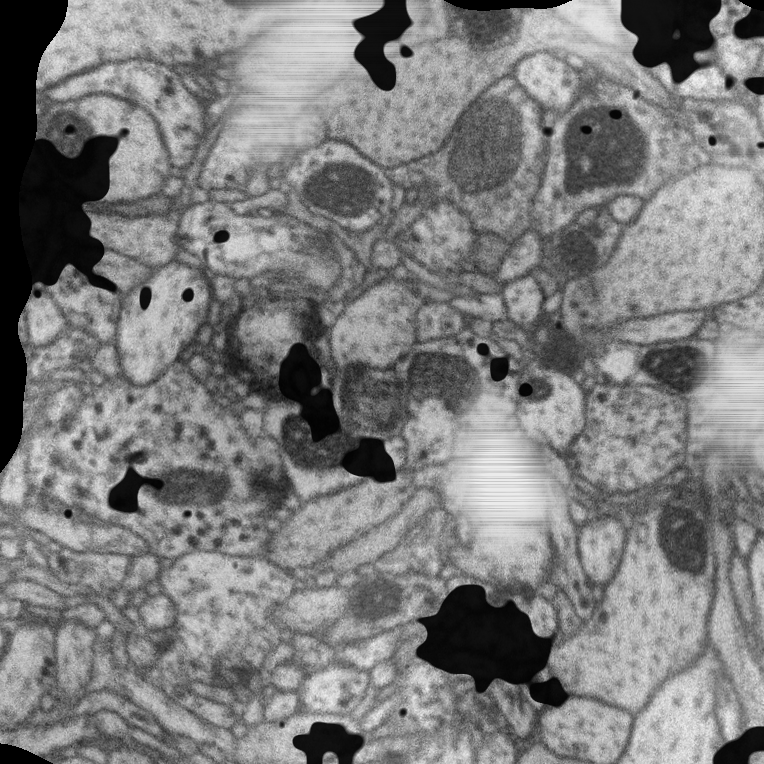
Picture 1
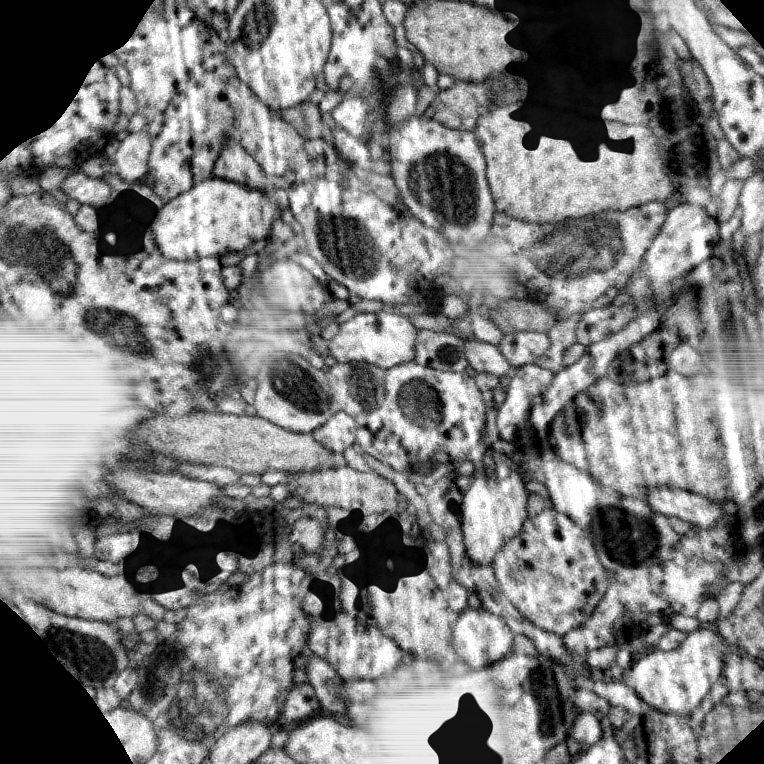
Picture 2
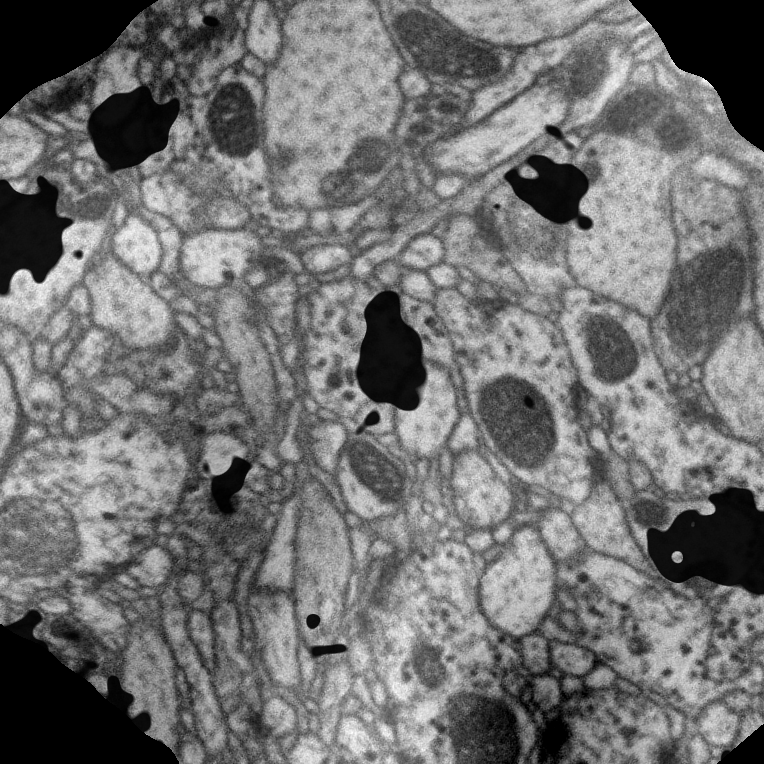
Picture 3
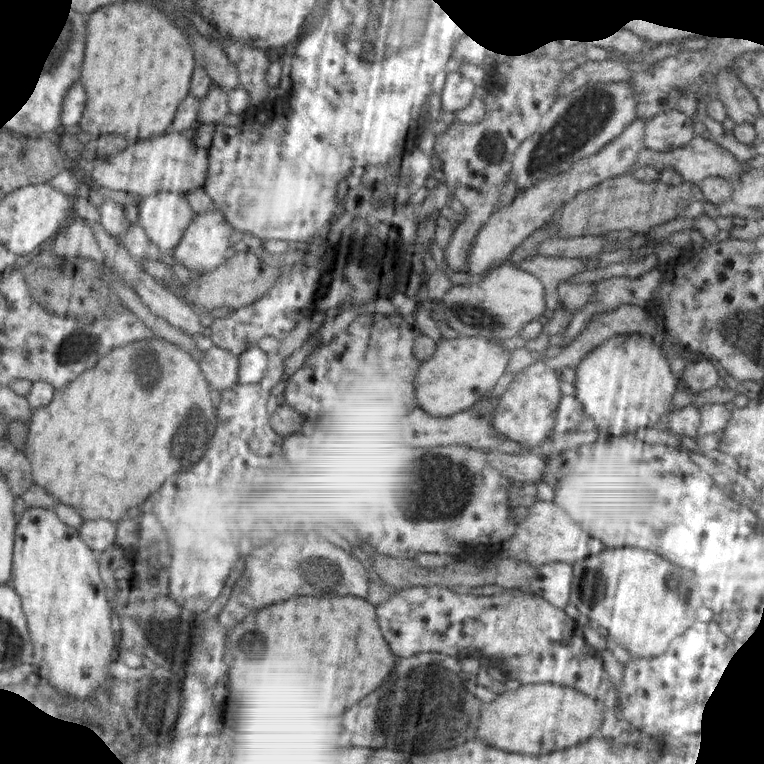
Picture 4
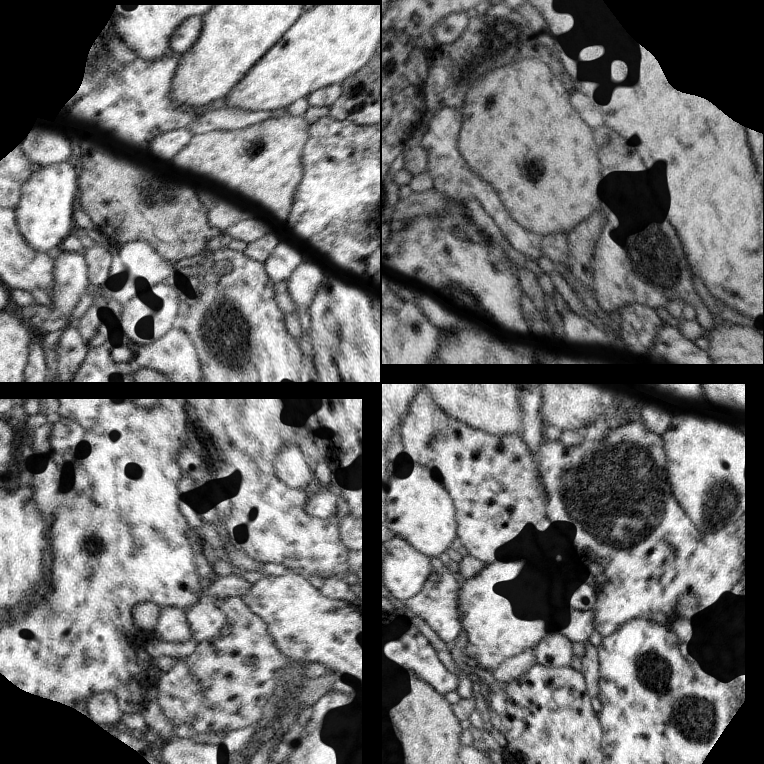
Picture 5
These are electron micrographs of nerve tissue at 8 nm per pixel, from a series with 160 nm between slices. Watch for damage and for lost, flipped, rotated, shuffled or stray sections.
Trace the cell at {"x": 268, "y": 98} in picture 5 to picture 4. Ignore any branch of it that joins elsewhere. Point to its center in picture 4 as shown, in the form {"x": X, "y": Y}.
{"x": 56, "y": 579}

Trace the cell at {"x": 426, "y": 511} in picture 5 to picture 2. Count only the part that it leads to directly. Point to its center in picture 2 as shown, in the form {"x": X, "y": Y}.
{"x": 384, "y": 339}

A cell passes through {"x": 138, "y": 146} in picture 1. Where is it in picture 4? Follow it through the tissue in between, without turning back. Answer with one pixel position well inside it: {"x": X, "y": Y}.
{"x": 645, "y": 603}

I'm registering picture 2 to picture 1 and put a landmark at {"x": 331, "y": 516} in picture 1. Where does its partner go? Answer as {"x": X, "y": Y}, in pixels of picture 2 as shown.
{"x": 282, "y": 442}

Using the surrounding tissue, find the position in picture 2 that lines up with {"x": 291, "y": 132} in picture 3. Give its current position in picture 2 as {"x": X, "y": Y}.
{"x": 618, "y": 477}

